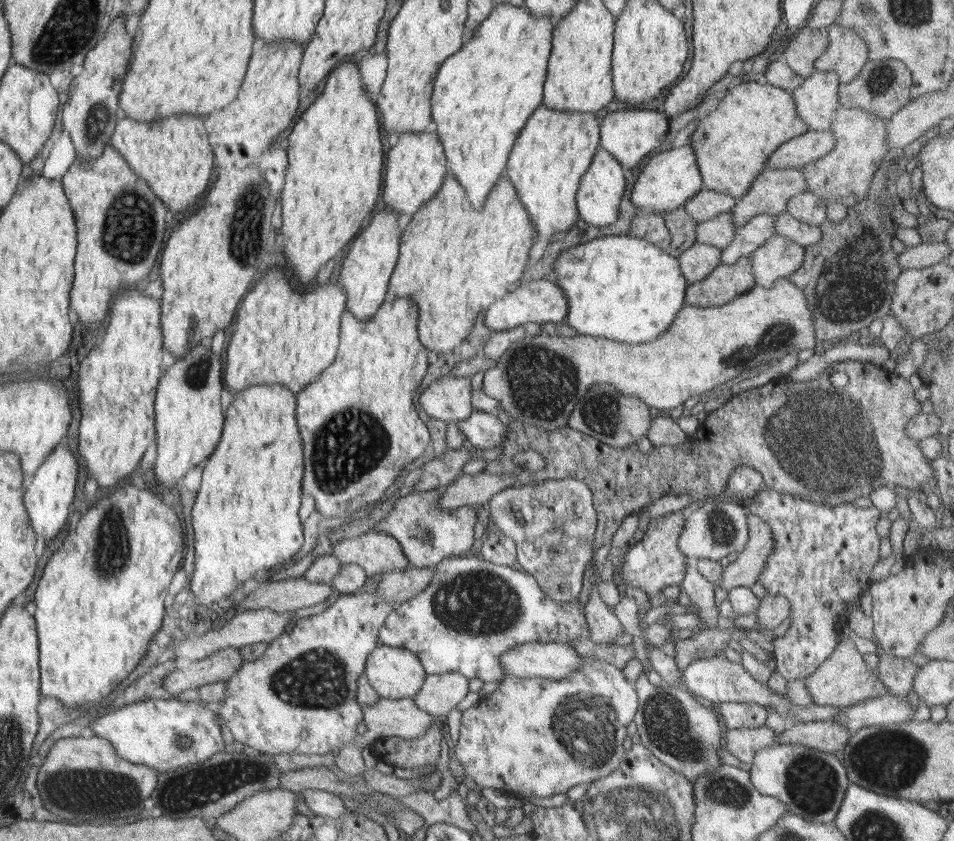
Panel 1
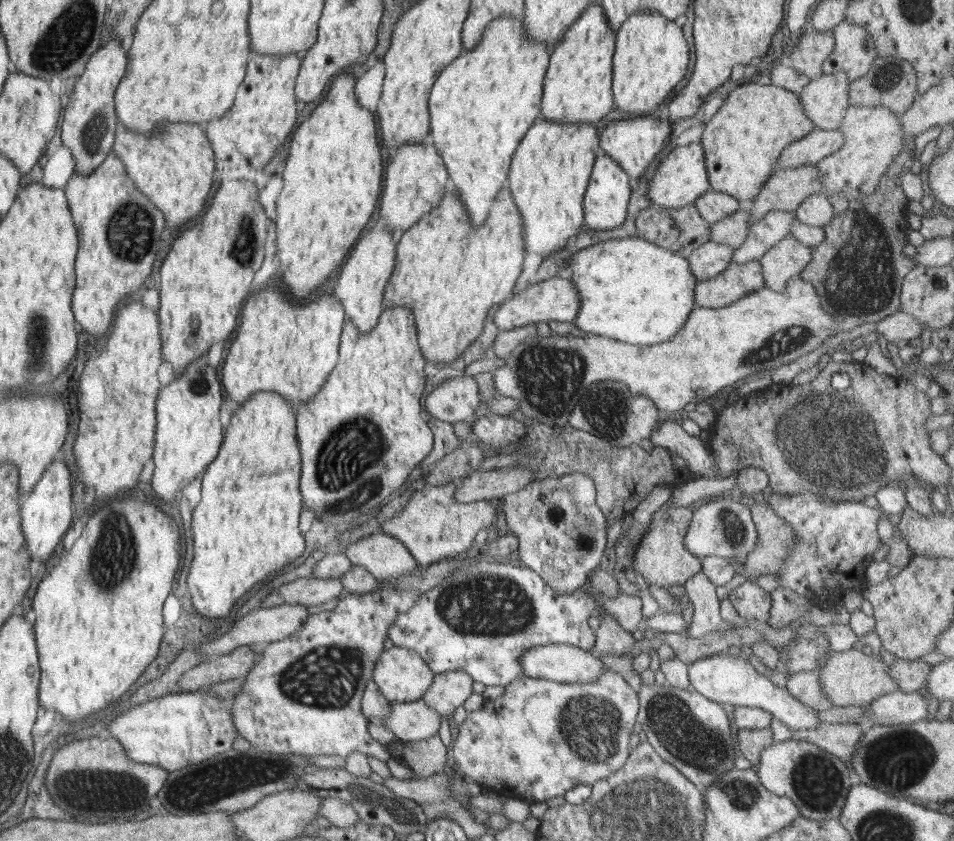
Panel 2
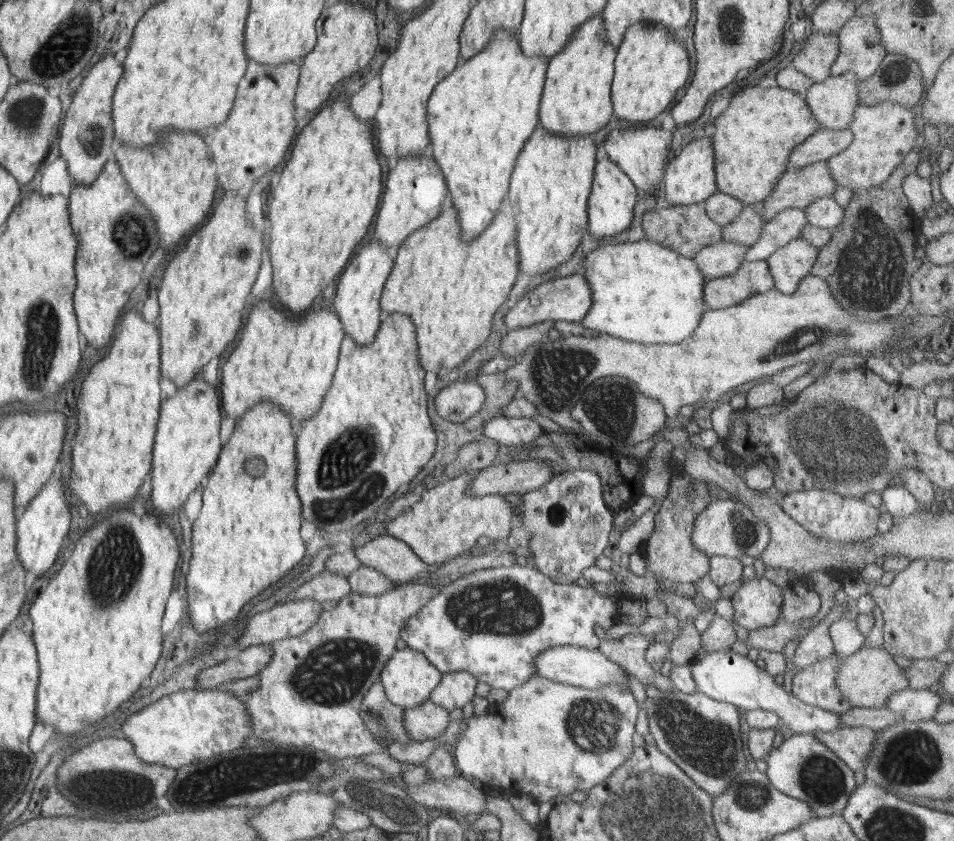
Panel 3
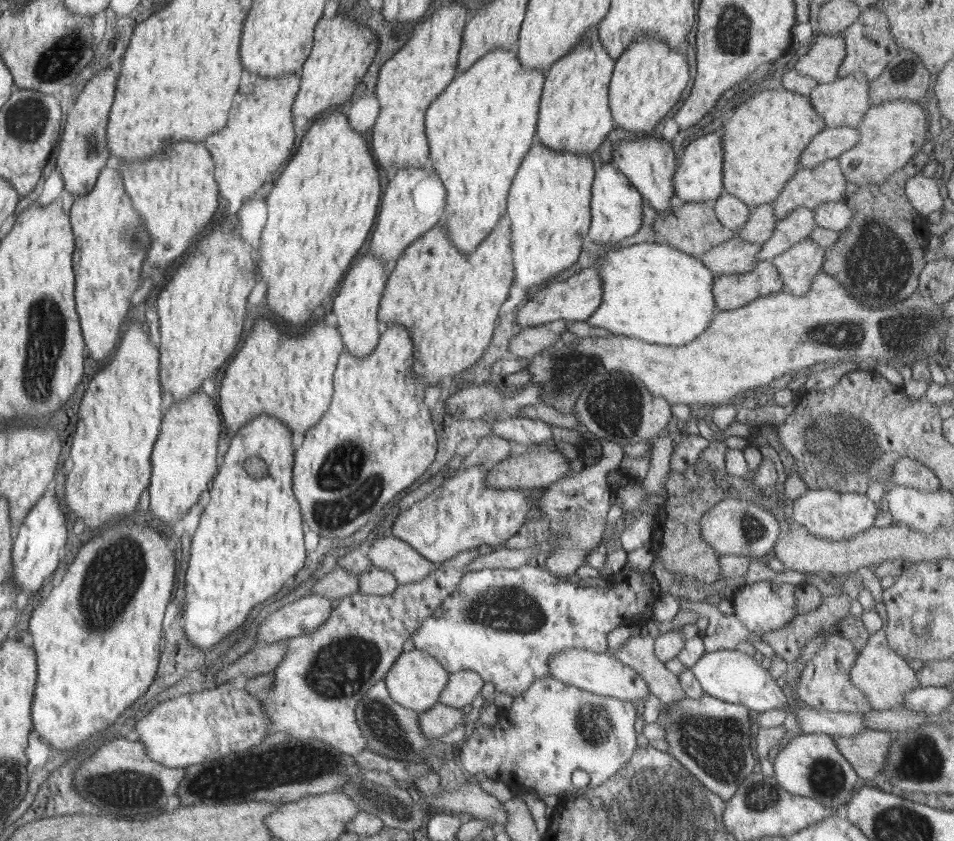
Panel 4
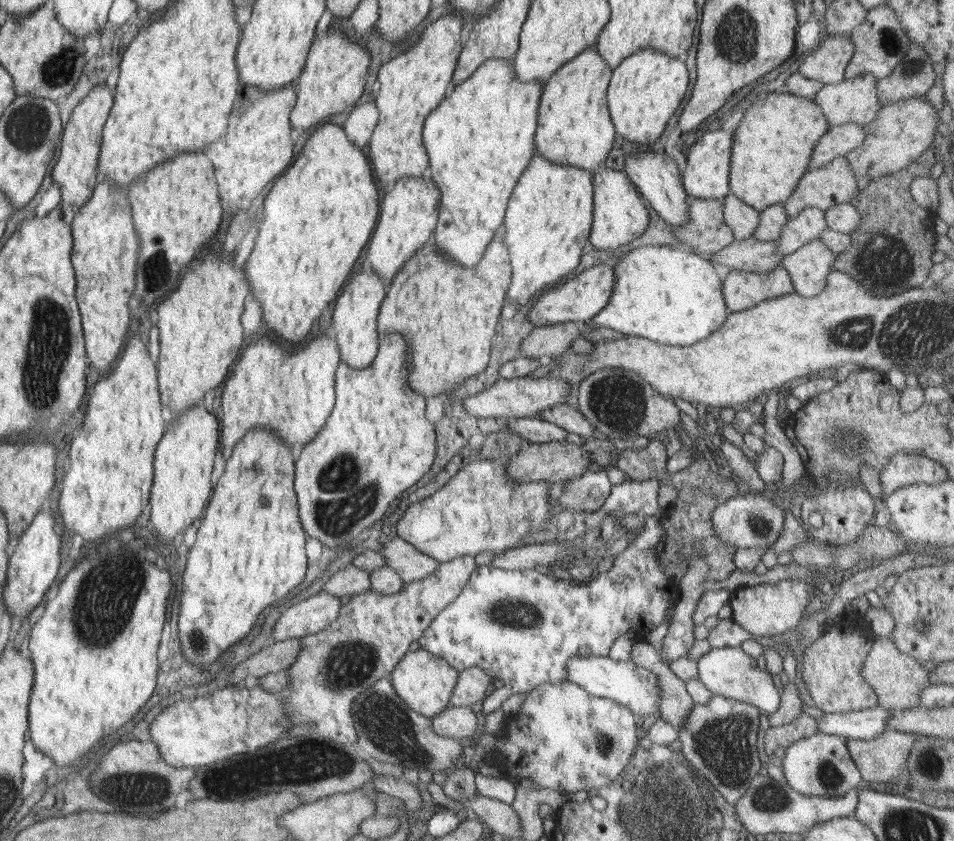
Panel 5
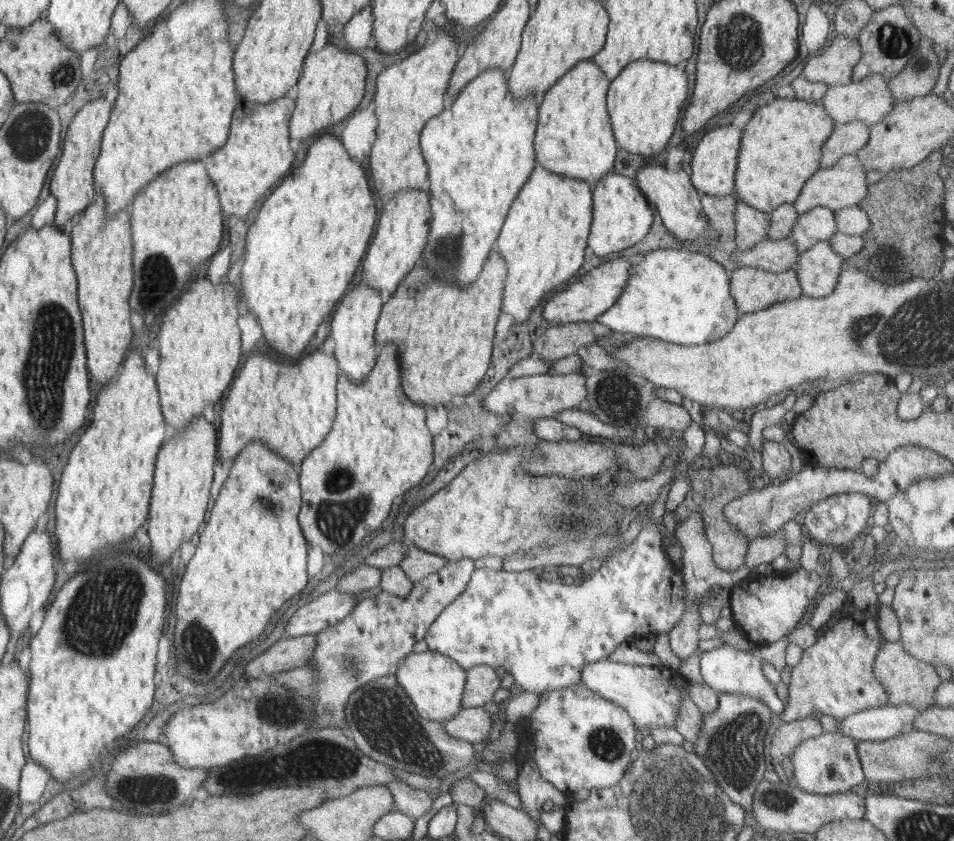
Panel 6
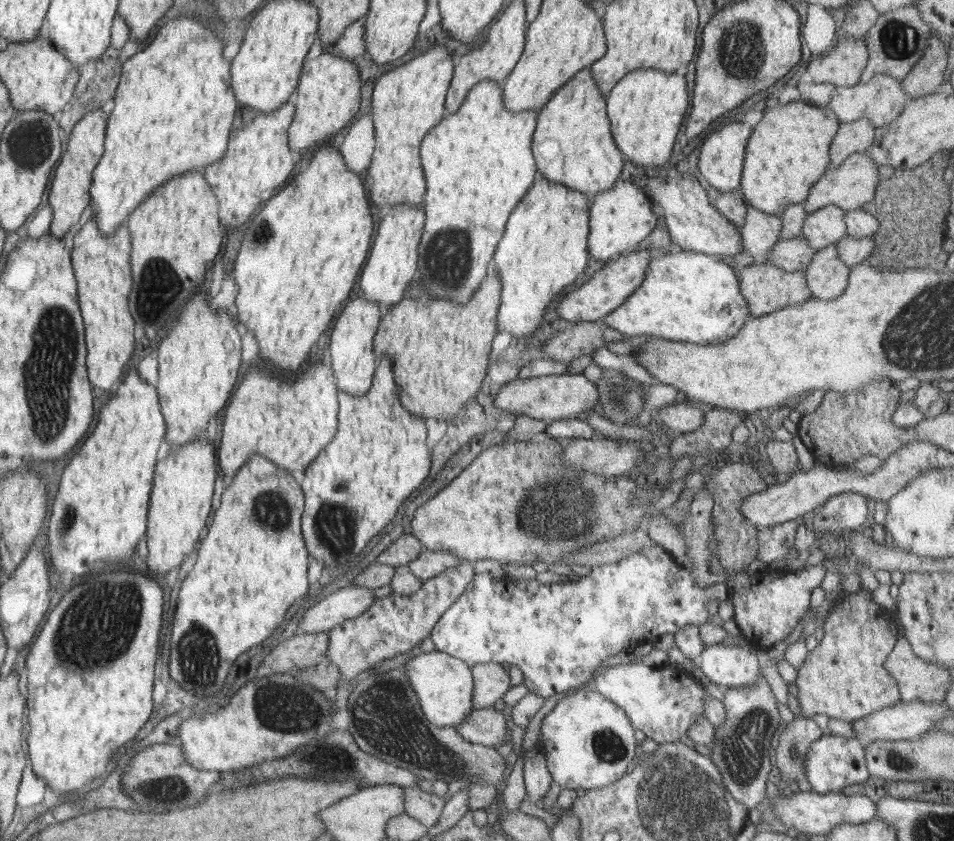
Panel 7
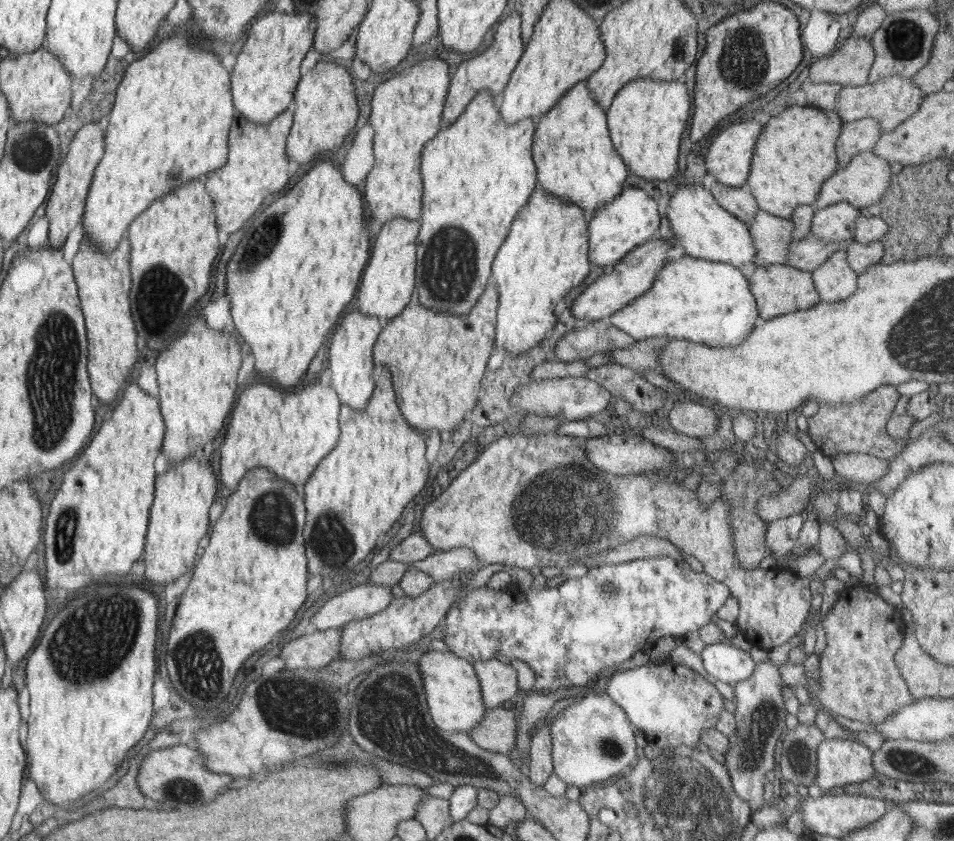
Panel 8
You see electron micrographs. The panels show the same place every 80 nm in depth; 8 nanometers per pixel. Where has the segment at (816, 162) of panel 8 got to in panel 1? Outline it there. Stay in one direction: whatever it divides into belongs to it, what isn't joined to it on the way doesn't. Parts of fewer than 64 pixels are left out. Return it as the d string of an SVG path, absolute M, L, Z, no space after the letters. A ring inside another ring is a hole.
M751 81L731 86L718 107L699 122L691 135L690 145L696 154L698 171L703 176L704 188L733 196L735 199L744 196L750 190L754 180L759 178L759 174L766 168L765 164L769 156L785 142L808 130L809 126L798 114L791 92L782 92L776 86L756 84Z

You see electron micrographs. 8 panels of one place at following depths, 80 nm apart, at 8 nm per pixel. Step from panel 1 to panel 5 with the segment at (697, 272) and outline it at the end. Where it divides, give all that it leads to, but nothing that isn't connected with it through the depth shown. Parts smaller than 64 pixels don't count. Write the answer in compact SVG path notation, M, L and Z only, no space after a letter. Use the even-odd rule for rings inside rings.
M748 238L742 241L734 240L711 255L710 264L721 264L730 271L744 270L744 272L770 273L780 266L783 256L776 254L776 241L760 241Z

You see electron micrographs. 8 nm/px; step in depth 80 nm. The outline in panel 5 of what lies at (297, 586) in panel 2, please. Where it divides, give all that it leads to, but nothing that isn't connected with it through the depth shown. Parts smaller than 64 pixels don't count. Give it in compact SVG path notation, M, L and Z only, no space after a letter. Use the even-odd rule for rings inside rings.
M354 564L346 565L330 577L322 591L337 597L366 593L371 588L370 573Z

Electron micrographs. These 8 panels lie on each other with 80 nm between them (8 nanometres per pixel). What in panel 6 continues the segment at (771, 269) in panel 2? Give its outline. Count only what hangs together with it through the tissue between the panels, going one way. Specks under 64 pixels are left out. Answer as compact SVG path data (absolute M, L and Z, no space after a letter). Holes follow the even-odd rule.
M823 241L798 254L798 263L793 269L797 272L802 295L822 298L834 292L845 266L844 259L833 252L828 241Z

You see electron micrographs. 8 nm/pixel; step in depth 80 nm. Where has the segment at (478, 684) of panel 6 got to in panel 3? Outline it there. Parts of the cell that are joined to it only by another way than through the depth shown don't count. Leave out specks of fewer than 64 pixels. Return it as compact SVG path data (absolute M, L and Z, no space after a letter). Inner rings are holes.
M466 671L444 673L441 684L431 692L430 701L444 710L462 709L474 698L478 681Z

